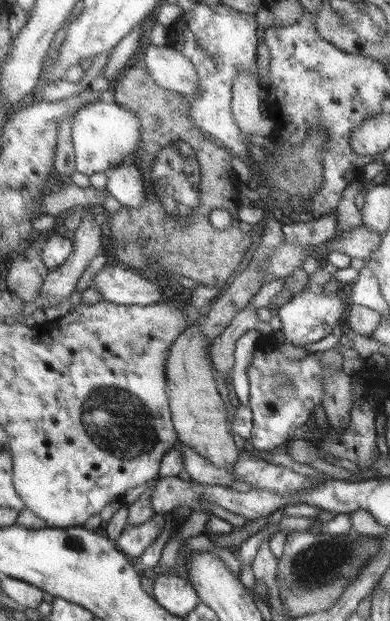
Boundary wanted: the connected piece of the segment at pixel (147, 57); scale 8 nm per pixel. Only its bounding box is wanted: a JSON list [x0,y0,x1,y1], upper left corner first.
[139,44,200,98]

